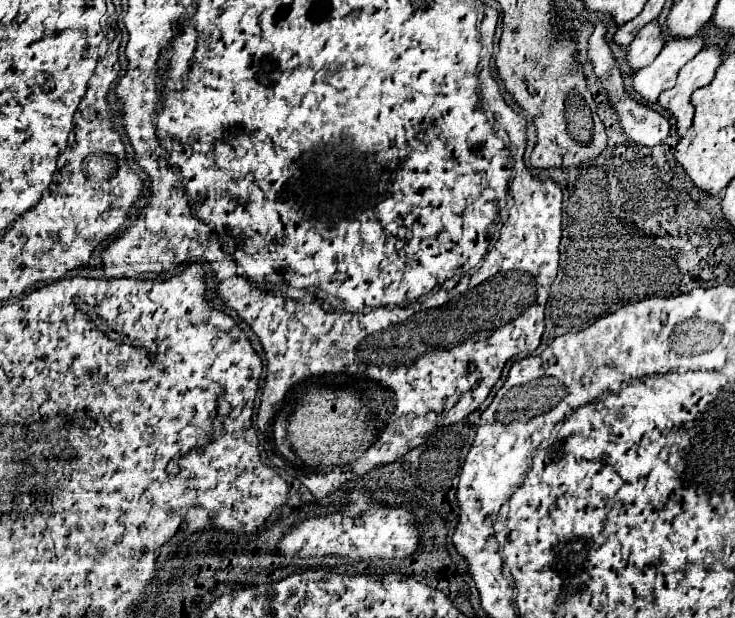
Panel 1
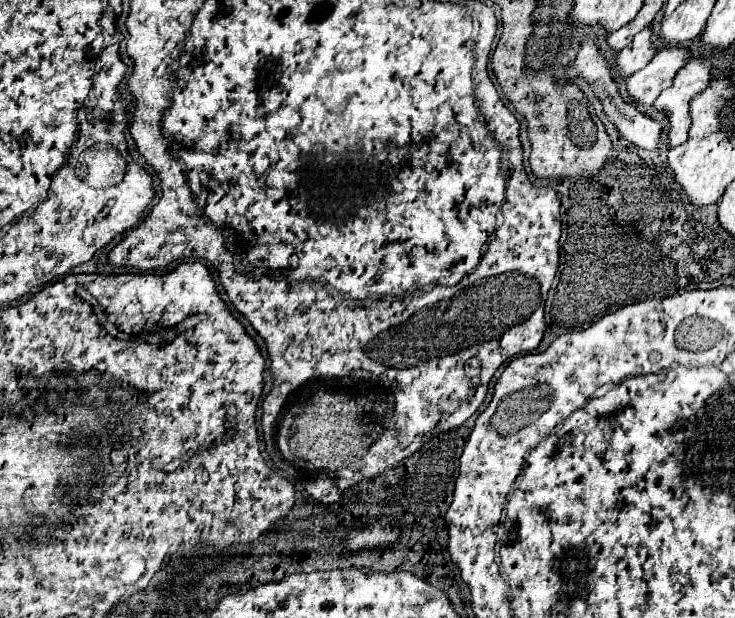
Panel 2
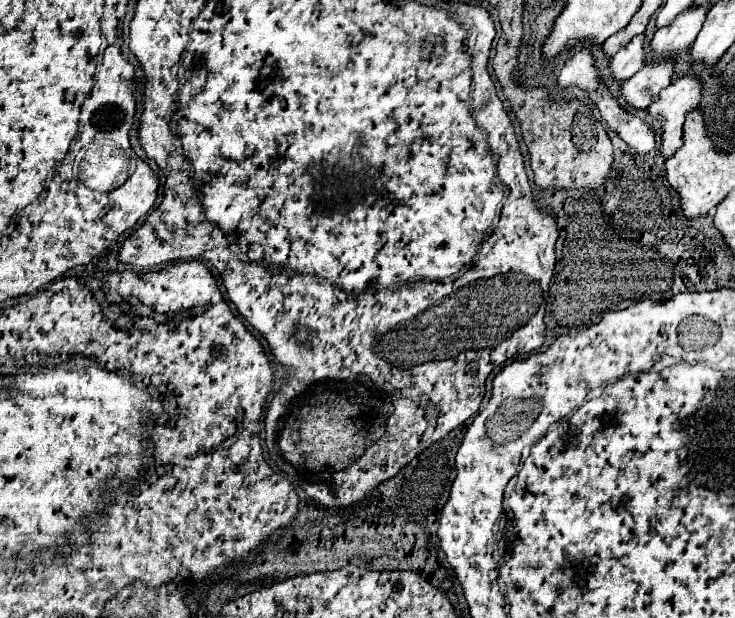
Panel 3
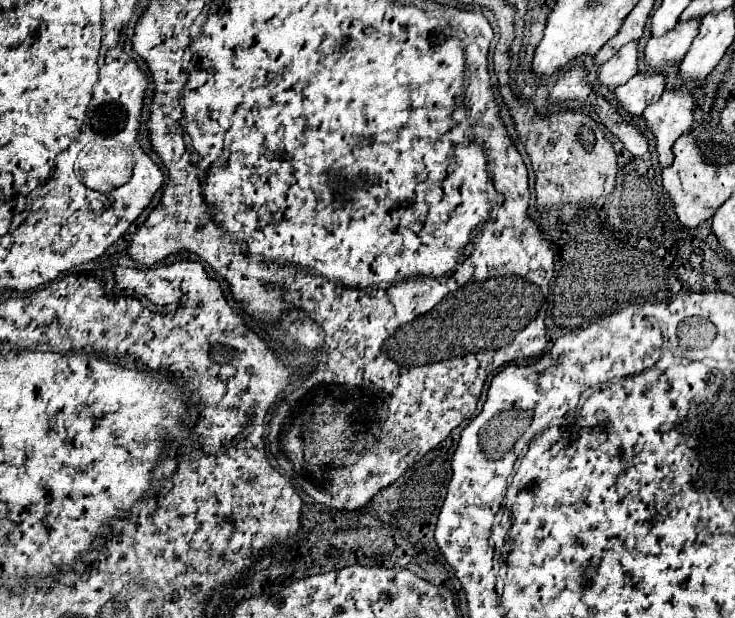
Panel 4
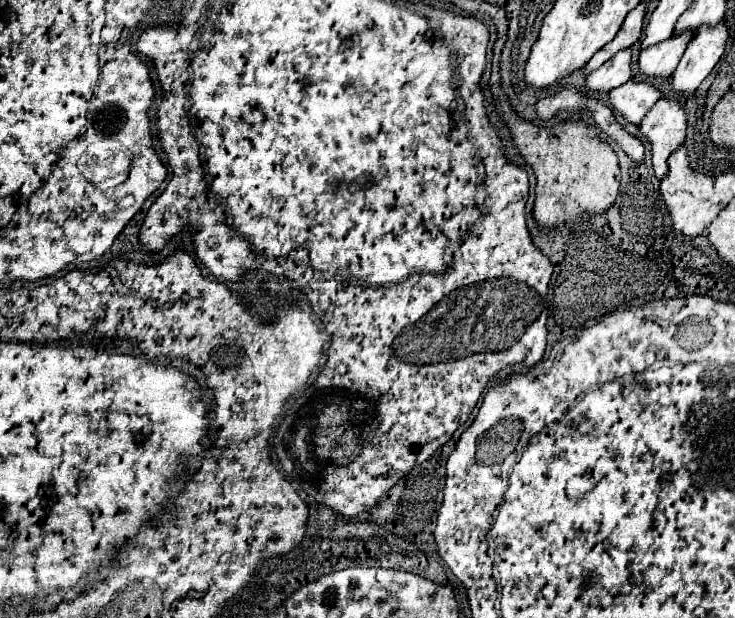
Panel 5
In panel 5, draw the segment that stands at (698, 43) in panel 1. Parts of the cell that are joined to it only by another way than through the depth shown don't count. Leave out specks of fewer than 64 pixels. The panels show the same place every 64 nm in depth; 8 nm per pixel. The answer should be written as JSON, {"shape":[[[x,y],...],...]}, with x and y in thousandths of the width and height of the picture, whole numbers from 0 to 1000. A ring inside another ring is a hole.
{"shape":[[[852,133],[827,149],[827,165],[857,201],[868,204],[879,181],[895,165],[898,149],[882,133]]]}

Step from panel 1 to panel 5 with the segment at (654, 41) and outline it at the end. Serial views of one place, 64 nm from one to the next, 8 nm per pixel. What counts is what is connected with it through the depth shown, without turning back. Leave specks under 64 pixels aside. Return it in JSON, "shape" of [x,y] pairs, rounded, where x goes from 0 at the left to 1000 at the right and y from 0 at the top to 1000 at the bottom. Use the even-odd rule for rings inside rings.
{"shape":[[[846,81],[841,84],[835,94],[830,94],[827,100],[822,100],[814,113],[808,113],[800,126],[797,126],[797,142],[803,149],[814,149],[814,152],[824,152],[833,142],[846,139],[849,133],[854,133],[860,126],[857,117],[857,81]]]}

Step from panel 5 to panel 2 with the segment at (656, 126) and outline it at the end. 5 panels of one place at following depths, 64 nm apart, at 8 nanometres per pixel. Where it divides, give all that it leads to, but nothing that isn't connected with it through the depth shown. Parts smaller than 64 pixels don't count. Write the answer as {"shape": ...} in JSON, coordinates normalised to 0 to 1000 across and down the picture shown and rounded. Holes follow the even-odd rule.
{"shape":[[[963,94],[941,97],[928,107],[917,126],[917,136],[906,142],[890,165],[890,175],[909,188],[909,236],[920,239],[933,230],[936,217],[936,172],[939,162],[958,149],[966,136],[966,100]]]}

